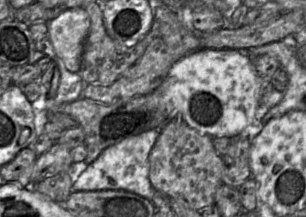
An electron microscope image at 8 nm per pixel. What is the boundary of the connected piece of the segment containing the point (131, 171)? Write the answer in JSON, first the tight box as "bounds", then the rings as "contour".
{"bounds":[72,128,160,200],"contour":[[[156,128],[126,138],[104,149],[92,163],[77,167],[72,191],[125,190],[151,200],[155,189],[149,180],[149,156],[160,132]]]}

